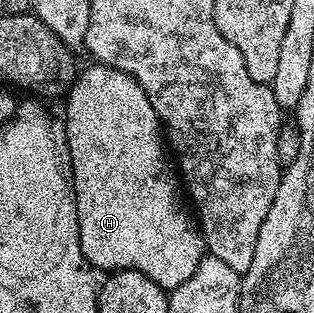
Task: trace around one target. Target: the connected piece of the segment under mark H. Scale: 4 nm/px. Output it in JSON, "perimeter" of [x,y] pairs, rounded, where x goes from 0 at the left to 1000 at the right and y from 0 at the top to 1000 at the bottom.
{"perimeter":[[[306,204],[296,214],[293,236],[245,233],[242,265],[217,288],[201,329],[197,425],[217,444],[229,514],[229,597],[242,617],[255,789],[274,831],[309,866],[436,863],[452,869],[452,882],[478,882],[478,895],[503,904],[525,933],[545,933],[592,907],[653,824],[650,751],[592,655],[576,572],[541,505],[535,521],[522,495],[529,441],[516,425],[510,377],[490,358],[490,332],[478,332],[439,256],[408,236],[360,230],[341,211]]]}

